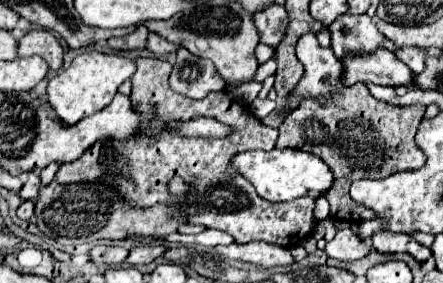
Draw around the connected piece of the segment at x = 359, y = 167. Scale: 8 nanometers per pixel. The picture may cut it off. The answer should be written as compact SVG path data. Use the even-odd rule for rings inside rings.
M365 83L347 87L345 95L337 95L333 105L317 105L317 101L303 101L299 109L285 117L279 127L277 147L293 147L309 151L321 157L335 175L335 185L325 193L331 205L331 217L339 221L359 221L375 217L373 211L353 205L349 197L349 185L355 179L385 179L397 171L419 169L425 165L425 153L415 145L415 131L425 115L423 105L393 107L375 101L367 91Z

